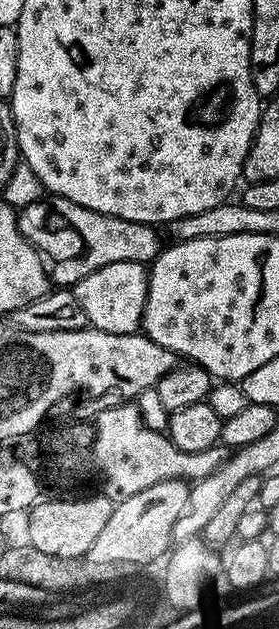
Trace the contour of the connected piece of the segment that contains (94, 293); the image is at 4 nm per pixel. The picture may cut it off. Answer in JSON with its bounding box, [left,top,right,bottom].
[74,262,149,334]

